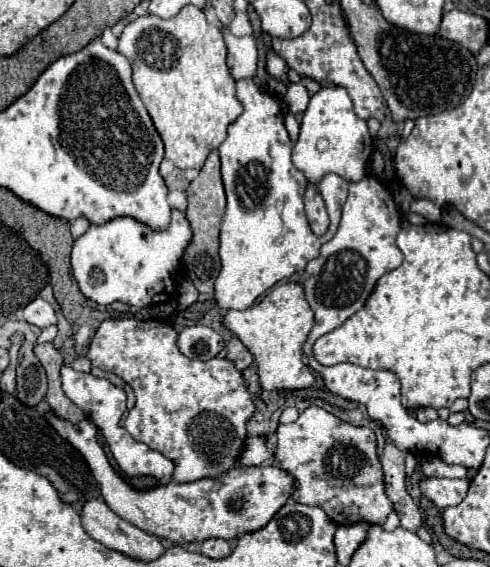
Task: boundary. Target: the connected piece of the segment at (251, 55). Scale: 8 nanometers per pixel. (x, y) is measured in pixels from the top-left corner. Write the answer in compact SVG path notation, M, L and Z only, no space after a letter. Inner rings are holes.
M221 26L225 44L227 44L227 66L231 70L231 76L235 80L241 78L253 78L257 70L257 46L253 36L233 36L229 26Z

